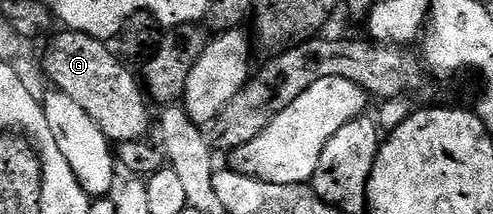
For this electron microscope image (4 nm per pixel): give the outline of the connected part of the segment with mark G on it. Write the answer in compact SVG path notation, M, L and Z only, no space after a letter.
M59 32L48 41L50 44L46 46L45 57L41 60L46 78L53 83L50 85L56 91L67 94L67 98L75 101L82 110L87 110L87 114L91 114L91 122L103 130L110 142L140 141L148 137L150 105L138 77L136 80L125 69L126 61L116 51L113 53L106 41L96 40L82 32Z

